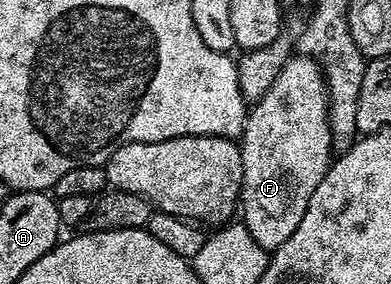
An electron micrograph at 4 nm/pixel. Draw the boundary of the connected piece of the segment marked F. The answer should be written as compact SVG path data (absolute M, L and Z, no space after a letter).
M296 54L285 62L273 85L245 115L244 130L238 143L242 154L242 186L238 205L242 223L246 230L250 230L250 238L254 238L258 246L265 250L278 249L286 238L290 238L290 234L294 234L294 230L298 230L298 222L302 222L302 214L306 214L306 206L314 190L318 190L318 182L322 182L334 159L334 141L328 121L328 88L315 59Z

